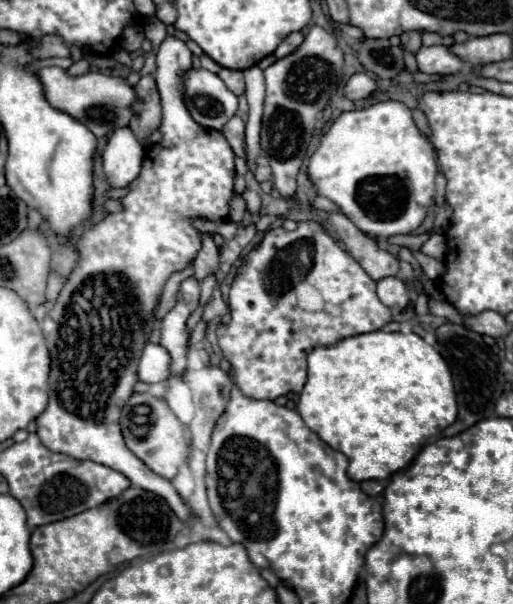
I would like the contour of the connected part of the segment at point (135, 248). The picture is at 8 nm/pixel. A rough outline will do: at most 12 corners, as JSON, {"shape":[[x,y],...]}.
{"shape":[[156,54],[162,140],[122,210],[84,230],[42,322],[52,452],[120,470],[190,516],[120,412],[196,218],[226,222],[234,152]]}

